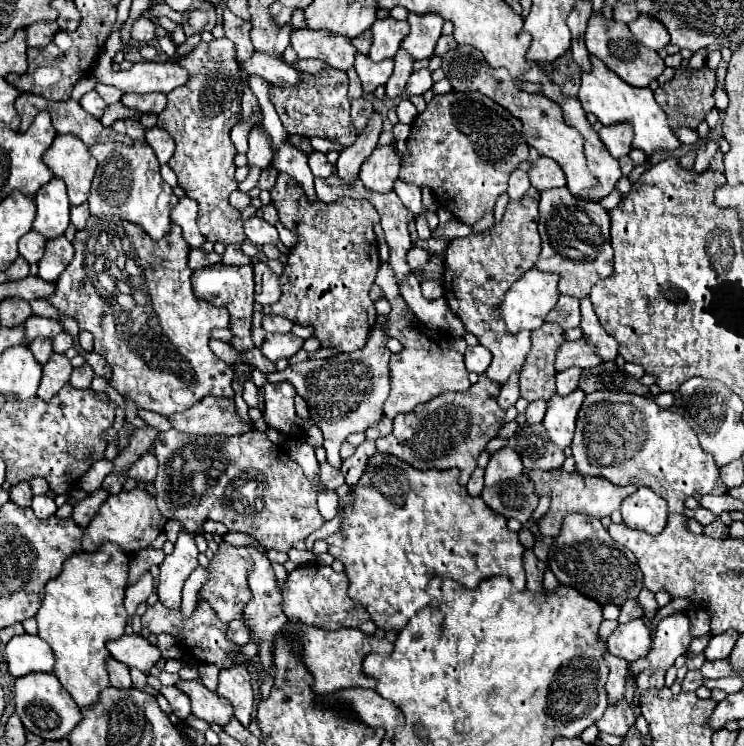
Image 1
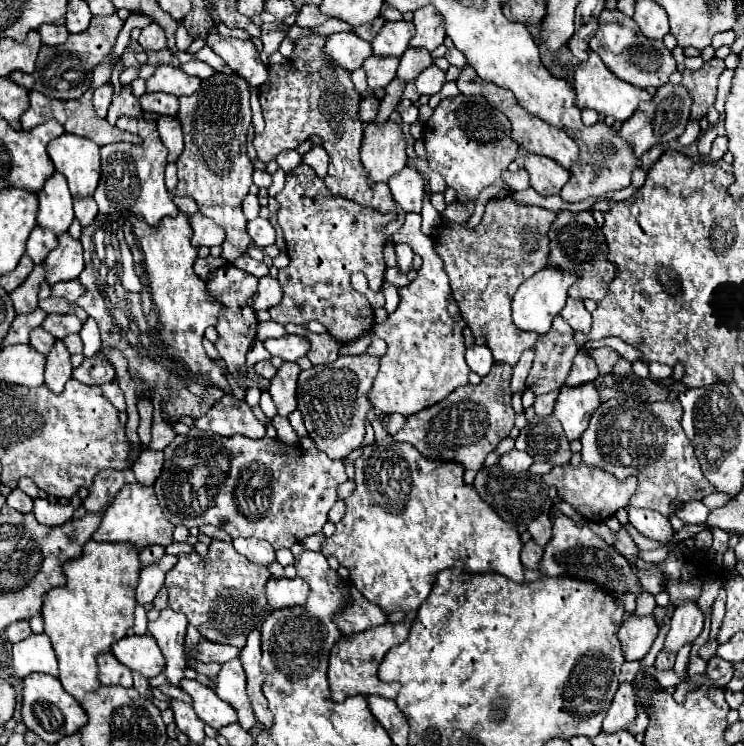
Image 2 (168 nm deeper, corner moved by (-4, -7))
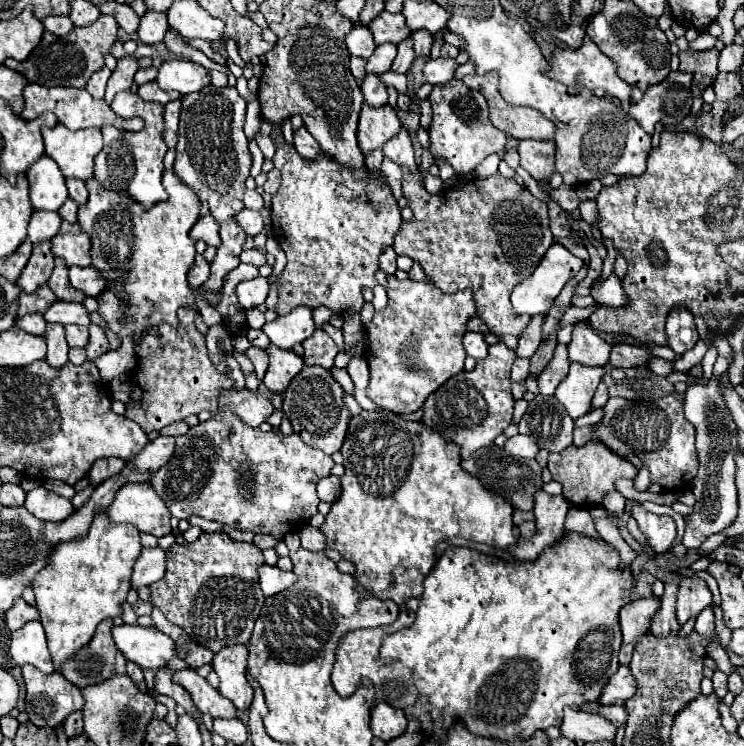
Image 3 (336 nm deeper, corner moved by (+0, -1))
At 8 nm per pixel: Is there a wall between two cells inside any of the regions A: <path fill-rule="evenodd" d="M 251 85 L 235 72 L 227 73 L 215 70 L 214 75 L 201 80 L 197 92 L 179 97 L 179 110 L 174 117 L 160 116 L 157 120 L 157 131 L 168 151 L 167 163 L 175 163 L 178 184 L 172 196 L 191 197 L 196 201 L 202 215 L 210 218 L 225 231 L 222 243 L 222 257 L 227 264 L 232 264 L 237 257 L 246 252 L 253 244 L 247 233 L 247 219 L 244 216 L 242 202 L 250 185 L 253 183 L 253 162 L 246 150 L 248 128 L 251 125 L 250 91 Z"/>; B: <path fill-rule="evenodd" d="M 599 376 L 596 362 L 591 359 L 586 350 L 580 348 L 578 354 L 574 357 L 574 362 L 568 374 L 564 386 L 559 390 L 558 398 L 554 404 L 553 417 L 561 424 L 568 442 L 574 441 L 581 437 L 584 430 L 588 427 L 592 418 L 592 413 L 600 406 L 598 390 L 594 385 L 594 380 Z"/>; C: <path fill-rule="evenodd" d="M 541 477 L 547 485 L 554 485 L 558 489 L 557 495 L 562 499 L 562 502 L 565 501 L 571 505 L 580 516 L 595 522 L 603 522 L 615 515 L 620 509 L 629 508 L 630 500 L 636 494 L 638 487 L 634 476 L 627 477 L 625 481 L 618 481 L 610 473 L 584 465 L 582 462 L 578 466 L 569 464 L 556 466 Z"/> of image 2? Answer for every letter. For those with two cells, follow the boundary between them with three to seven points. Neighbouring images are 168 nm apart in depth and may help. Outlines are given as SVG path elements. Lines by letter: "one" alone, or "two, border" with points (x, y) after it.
A: two, border (175, 116), (182, 131), (183, 143), (183, 149), (175, 162)
B: two, border (593, 382), (582, 382), (573, 387), (564, 386)
C: one

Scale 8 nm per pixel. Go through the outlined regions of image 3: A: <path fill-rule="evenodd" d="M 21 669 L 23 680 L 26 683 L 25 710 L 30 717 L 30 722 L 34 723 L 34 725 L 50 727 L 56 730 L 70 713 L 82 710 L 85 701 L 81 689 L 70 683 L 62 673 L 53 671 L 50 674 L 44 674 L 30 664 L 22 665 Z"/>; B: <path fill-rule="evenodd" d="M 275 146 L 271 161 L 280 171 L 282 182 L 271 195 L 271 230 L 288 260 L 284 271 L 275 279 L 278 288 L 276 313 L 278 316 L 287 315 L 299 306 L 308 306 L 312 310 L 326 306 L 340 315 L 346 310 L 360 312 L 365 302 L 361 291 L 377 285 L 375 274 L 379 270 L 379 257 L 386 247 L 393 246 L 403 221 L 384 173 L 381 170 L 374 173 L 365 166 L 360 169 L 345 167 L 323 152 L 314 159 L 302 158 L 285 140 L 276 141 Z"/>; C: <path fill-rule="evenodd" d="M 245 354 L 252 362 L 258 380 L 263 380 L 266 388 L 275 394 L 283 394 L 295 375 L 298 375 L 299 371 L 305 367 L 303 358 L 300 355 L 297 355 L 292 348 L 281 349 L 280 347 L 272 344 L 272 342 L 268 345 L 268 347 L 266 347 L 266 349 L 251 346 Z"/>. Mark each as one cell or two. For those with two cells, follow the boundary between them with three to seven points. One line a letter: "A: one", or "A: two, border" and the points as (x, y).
A: one
B: one
C: two, border (265, 349), (268, 363), (263, 379)

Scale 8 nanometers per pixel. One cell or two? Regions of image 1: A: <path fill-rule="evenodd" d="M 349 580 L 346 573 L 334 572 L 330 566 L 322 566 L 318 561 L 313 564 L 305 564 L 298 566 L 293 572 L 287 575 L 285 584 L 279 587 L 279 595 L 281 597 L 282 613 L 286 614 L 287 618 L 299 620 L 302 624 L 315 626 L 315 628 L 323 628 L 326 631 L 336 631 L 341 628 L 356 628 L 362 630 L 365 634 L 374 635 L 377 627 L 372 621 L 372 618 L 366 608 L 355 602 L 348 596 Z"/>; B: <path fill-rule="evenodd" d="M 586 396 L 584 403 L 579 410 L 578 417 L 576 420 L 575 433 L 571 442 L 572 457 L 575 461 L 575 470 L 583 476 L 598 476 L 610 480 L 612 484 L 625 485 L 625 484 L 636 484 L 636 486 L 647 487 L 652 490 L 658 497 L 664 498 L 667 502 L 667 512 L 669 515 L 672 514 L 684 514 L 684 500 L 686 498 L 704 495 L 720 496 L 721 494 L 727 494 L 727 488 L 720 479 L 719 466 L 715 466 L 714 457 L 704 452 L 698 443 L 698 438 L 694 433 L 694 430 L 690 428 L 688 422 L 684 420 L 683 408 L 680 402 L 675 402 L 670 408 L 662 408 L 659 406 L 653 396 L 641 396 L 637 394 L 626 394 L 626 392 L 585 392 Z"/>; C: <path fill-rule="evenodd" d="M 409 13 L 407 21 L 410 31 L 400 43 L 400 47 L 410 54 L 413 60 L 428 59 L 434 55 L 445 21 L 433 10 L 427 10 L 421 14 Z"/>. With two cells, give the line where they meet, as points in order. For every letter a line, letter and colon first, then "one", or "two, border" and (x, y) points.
A: one
B: one
C: one

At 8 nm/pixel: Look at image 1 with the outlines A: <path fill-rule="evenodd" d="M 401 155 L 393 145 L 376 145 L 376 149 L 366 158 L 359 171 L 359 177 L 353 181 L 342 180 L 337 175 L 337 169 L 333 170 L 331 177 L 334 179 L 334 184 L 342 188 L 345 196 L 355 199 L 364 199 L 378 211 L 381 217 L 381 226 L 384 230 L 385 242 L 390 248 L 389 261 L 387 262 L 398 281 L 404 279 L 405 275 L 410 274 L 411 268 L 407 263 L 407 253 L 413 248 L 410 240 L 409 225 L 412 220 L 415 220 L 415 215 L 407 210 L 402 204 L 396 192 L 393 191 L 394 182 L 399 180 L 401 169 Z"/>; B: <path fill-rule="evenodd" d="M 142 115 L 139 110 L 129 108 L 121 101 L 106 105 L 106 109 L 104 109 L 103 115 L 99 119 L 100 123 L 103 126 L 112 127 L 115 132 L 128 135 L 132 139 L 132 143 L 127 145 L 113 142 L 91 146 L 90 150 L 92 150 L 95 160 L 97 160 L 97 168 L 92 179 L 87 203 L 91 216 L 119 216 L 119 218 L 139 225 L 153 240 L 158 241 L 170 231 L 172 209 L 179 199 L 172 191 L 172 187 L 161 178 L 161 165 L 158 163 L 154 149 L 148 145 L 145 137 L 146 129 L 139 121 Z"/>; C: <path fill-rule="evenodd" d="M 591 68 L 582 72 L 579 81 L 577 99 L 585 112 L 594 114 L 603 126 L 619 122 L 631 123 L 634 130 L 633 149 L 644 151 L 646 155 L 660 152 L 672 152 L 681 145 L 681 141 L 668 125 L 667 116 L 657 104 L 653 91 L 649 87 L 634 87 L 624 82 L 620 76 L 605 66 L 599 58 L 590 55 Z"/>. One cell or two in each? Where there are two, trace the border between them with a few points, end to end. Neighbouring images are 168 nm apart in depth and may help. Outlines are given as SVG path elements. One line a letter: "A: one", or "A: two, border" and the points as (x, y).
A: two, border (358, 178), (368, 189), (378, 192), (392, 191)
B: two, border (138, 120), (132, 117), (125, 117), (115, 121), (110, 126)
C: one

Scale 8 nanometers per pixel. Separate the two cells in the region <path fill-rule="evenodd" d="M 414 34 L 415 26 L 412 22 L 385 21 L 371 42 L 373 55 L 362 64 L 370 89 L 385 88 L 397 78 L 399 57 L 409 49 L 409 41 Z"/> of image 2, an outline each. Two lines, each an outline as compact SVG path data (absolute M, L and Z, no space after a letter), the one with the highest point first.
M385 21L376 38L372 40L373 54L377 57L399 58L409 49L409 41L414 37L415 26L409 21Z
M372 55L364 60L364 68L367 76L367 85L370 89L385 88L395 78L399 67L399 58L395 57L377 57Z

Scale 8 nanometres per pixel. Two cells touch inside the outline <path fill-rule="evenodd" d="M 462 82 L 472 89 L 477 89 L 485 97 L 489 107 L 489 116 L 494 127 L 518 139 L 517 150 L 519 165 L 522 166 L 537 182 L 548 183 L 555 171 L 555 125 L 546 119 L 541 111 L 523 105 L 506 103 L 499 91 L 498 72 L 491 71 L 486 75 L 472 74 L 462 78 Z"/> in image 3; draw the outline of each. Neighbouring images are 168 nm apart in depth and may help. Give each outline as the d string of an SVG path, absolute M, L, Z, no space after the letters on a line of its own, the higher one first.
M498 72L486 75L472 74L462 78L462 82L472 89L477 89L485 97L489 107L489 116L494 127L510 134L518 140L554 139L555 125L546 119L541 111L523 105L506 103L499 91Z
M521 139L517 150L519 165L537 182L548 183L555 171L555 140Z

